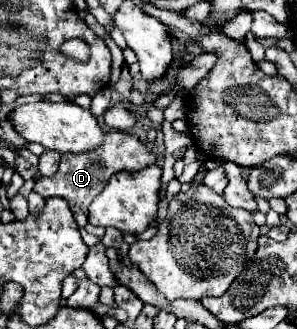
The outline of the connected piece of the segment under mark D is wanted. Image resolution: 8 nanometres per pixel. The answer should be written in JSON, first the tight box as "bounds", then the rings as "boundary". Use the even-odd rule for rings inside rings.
{"bounds":[34,130,156,228],"boundary":[[[110,130],[106,142],[90,152],[84,154],[62,154],[62,162],[58,172],[52,178],[38,178],[34,184],[34,192],[44,196],[44,198],[64,198],[74,214],[74,220],[80,228],[84,228],[88,224],[88,206],[90,202],[104,190],[104,186],[108,184],[110,176],[114,172],[120,170],[140,170],[146,168],[150,164],[156,162],[156,154],[146,148],[138,136],[134,134],[126,134],[126,132],[118,132],[118,130]],[[108,142],[112,142],[112,146],[108,146]]]}

